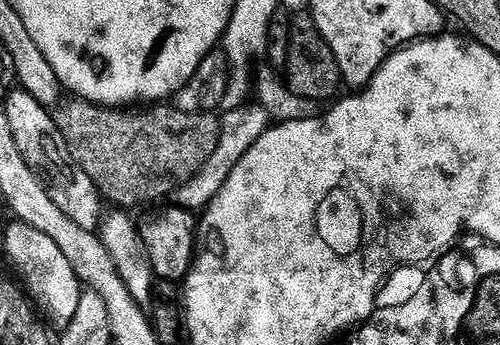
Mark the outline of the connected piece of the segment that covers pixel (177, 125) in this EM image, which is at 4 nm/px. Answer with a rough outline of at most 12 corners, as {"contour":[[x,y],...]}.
{"contour":[[168,103],[59,110],[67,156],[105,202],[175,194],[221,122]]}

